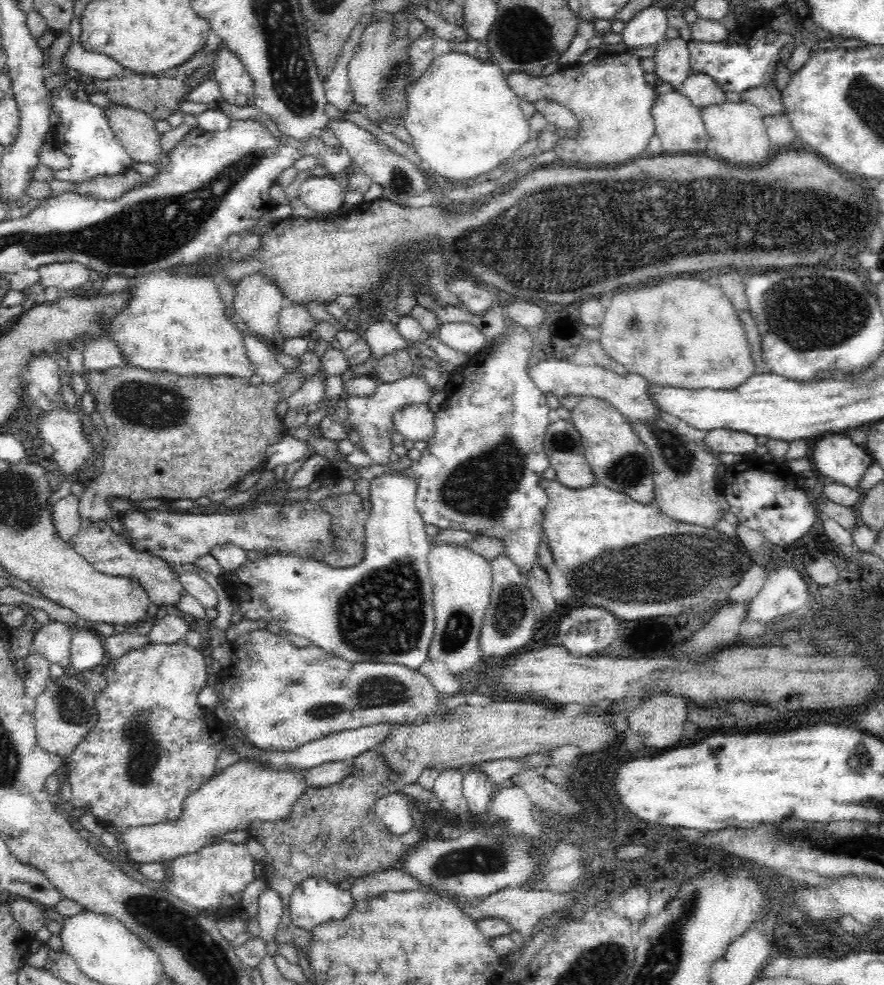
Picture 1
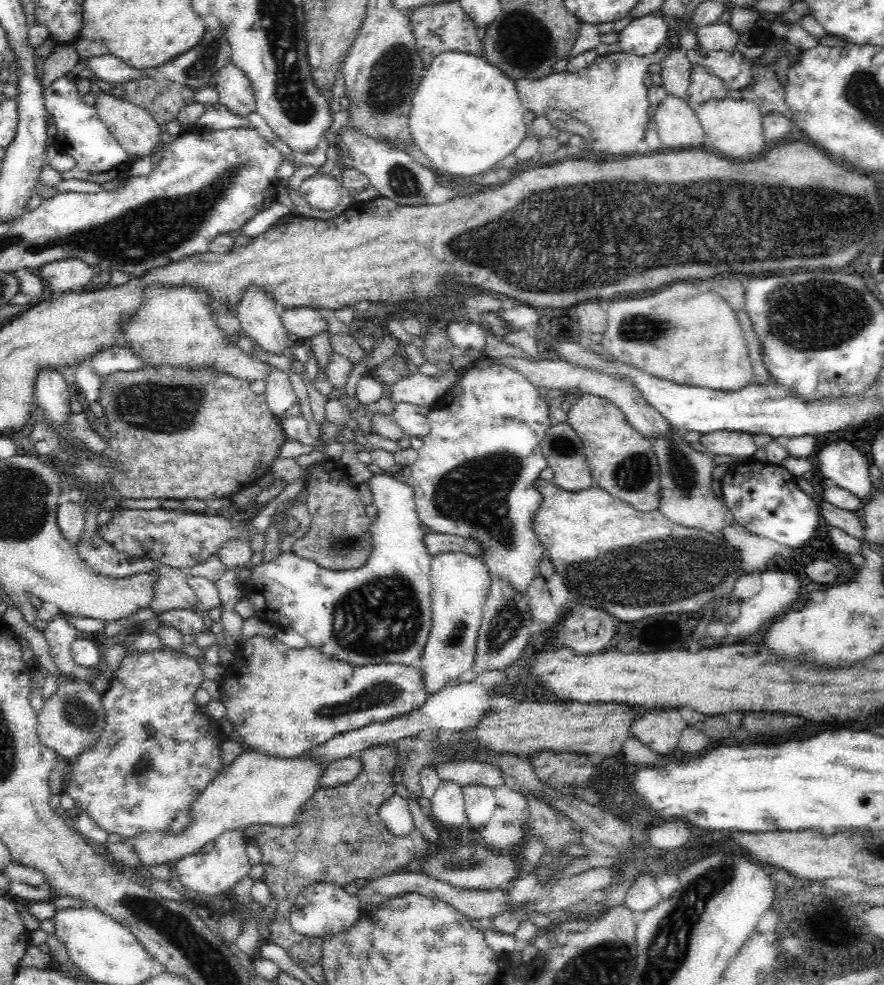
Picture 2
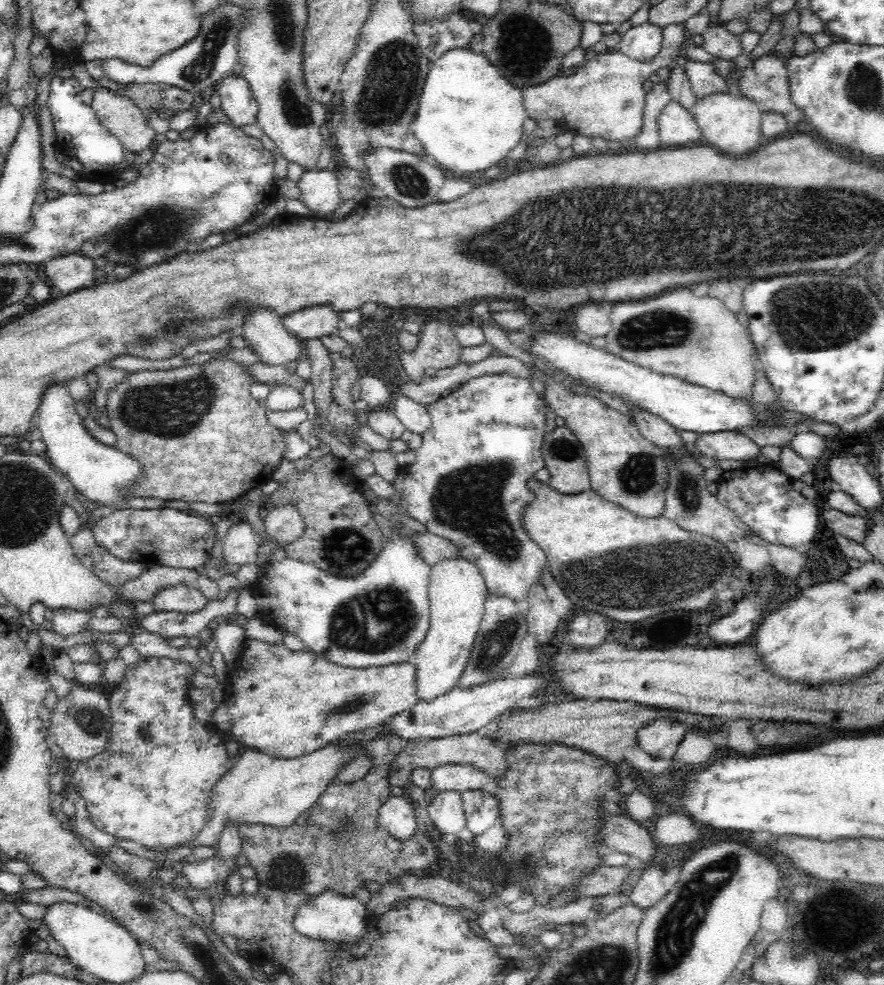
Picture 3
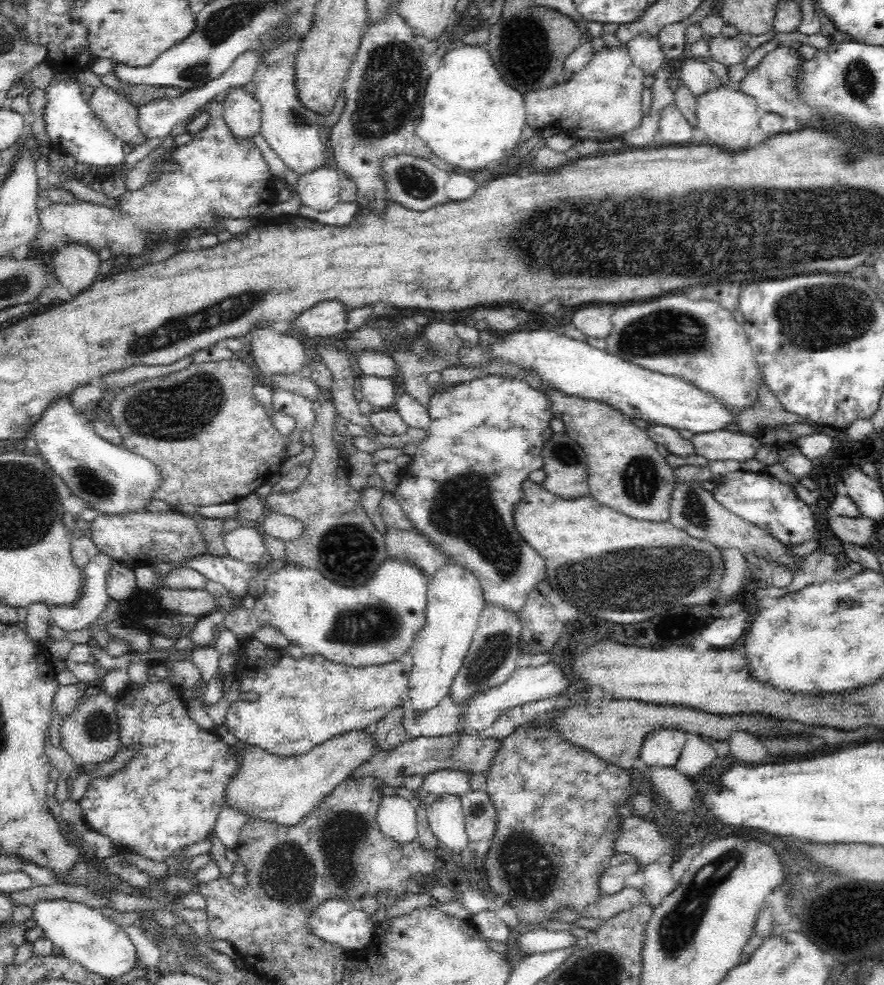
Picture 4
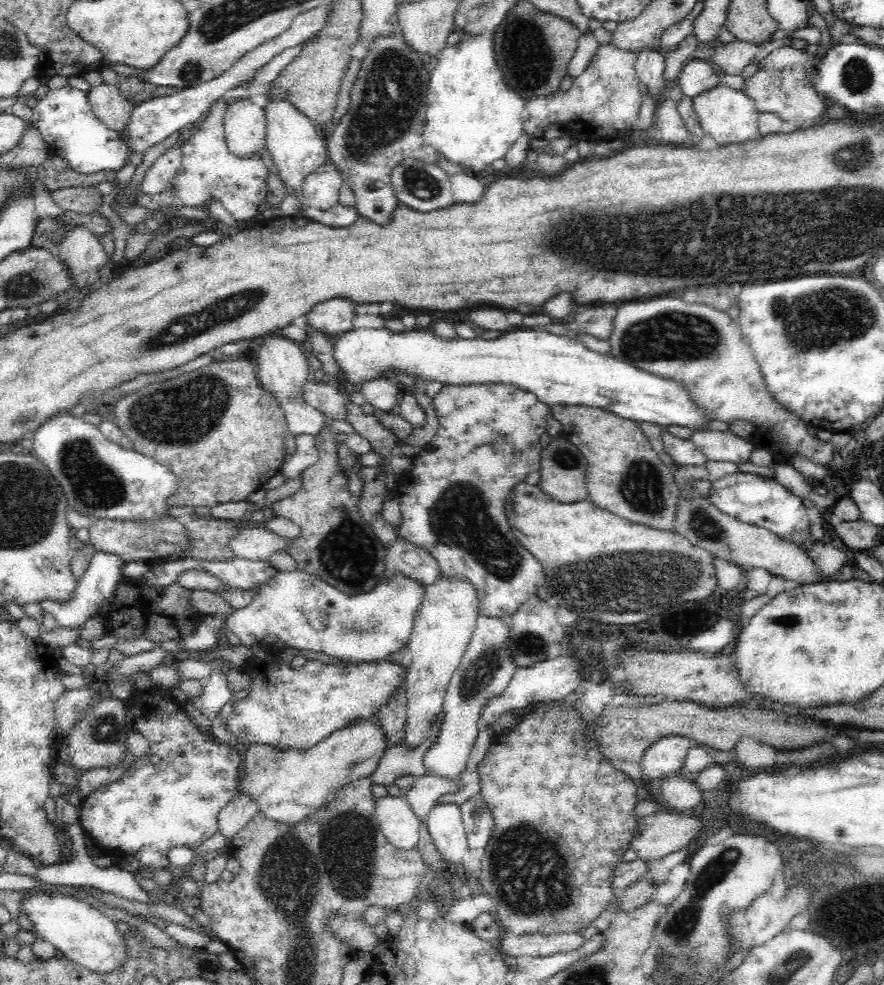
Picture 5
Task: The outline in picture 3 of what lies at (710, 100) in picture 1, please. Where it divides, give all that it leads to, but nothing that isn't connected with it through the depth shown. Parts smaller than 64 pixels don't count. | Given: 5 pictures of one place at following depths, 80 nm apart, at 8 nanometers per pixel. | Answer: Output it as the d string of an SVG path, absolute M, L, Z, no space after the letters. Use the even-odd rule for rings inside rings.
M684 58L682 69L684 69L684 73L686 73L688 81L690 81L693 94L698 99L708 94L727 91L725 89L726 82L724 77L717 74L710 63L702 63Z

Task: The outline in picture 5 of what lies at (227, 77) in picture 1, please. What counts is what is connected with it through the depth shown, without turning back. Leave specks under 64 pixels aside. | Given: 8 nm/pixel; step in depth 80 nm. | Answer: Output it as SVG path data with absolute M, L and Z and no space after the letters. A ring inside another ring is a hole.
M235 99L224 107L224 138L228 151L240 159L260 155L266 149L265 109L248 99Z

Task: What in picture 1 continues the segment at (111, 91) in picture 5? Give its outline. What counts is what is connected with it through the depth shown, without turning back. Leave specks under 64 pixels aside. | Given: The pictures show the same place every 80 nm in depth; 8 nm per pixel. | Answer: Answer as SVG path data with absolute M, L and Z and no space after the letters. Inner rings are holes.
M115 102L102 107L102 113L106 115L110 129L134 163L163 160L160 145L161 134L156 130L156 120L141 110Z

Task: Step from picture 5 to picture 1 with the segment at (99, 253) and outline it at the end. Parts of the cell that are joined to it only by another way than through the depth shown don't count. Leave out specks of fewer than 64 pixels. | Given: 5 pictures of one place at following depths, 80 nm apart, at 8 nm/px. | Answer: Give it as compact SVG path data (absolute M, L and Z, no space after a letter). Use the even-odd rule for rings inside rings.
M56 262L53 264L46 264L37 269L40 273L40 284L45 286L45 288L58 288L58 290L75 290L77 288L83 287L90 280L91 271L84 267L82 264L76 262L60 263Z

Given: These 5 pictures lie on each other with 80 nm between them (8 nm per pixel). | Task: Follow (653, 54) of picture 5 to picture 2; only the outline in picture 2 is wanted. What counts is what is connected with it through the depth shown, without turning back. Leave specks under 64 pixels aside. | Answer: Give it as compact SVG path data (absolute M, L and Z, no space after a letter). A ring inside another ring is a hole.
M658 12L638 17L618 33L621 51L638 56L655 53L669 36L668 24Z

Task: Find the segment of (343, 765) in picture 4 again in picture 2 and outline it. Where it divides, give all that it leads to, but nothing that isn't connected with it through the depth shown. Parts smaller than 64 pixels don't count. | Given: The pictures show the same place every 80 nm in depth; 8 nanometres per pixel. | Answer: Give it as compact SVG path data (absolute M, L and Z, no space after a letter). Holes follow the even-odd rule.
M245 749L244 753L212 780L211 784L190 805L190 824L184 832L163 833L160 831L140 833L129 840L133 850L146 868L180 860L185 855L194 855L202 846L215 840L226 831L244 829L253 824L292 825L296 814L320 790L320 780L330 760L313 756L282 759L262 755Z

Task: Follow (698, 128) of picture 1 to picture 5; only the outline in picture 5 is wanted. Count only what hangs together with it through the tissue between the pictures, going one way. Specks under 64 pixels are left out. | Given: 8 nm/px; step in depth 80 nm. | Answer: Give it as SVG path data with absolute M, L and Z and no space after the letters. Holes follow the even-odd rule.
M670 98L662 100L656 107L653 124L660 132L661 144L677 146L690 140L677 106Z

